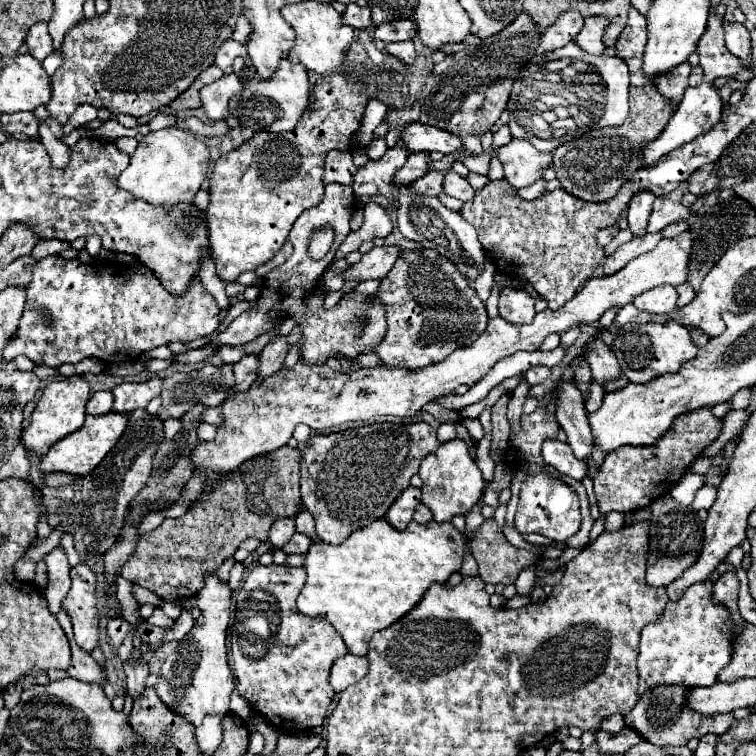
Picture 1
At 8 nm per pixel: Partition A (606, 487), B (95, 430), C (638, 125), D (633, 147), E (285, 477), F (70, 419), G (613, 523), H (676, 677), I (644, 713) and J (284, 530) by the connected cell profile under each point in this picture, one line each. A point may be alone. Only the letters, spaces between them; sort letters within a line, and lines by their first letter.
A
B
C D
E
F
G
H
I
J

